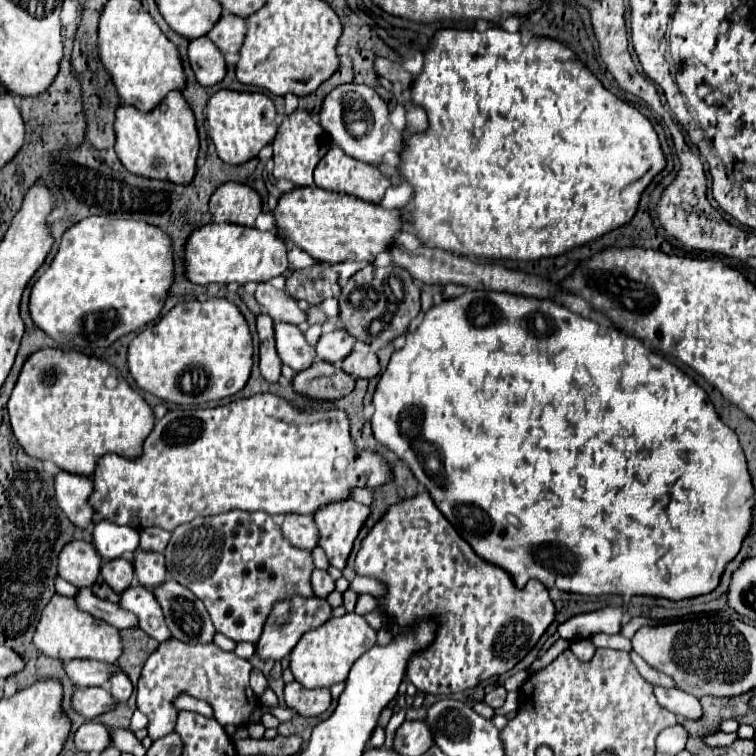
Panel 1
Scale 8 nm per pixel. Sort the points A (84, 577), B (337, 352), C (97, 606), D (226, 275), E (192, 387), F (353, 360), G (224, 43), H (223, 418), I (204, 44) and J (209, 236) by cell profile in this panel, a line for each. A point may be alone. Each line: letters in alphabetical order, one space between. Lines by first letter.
A
B
C
D J
E
F
G
H
I

